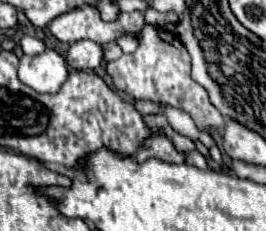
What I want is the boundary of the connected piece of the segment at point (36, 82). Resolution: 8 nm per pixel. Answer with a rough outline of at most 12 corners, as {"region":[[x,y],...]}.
{"region":[[52,49],[22,55],[18,77],[38,93],[58,93],[66,61]]}

